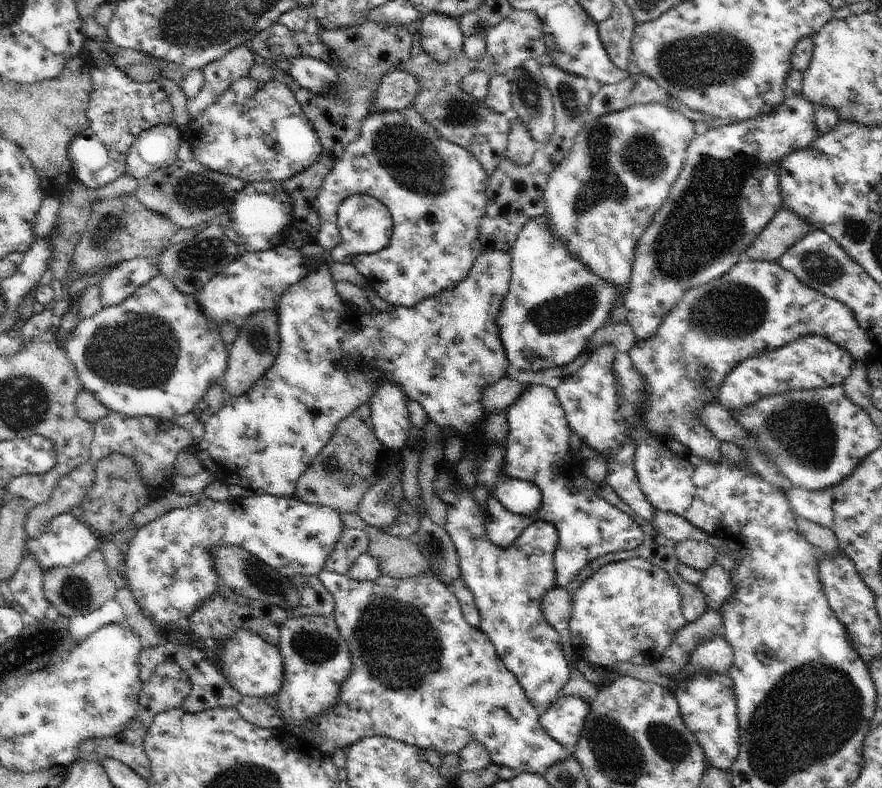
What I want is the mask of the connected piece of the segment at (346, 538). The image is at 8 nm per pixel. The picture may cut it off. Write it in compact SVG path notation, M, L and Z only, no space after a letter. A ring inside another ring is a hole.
M344 526L341 538L336 542L332 552L326 560L325 570L346 575L352 564L368 551L369 539L362 528L346 528Z

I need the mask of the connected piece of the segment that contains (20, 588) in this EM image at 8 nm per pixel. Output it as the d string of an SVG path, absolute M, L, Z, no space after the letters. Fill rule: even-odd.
M28 553L18 566L17 572L8 581L10 592L16 602L18 609L33 616L37 623L46 617L46 610L50 604L47 602L43 592L44 572L39 570L33 553Z

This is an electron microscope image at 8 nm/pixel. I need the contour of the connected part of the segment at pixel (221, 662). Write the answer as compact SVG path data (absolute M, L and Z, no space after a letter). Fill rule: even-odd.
M243 629L237 631L232 639L218 642L221 644L223 656L212 662L219 668L219 672L227 682L242 697L277 696L284 681L284 660L278 648L267 644L260 636Z

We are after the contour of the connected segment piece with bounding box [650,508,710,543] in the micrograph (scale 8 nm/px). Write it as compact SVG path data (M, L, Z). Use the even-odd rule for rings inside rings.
M654 508L654 520L650 520L650 524L652 528L656 529L656 532L674 543L679 543L682 540L707 541L710 538L710 534L696 528L685 518L656 508Z

